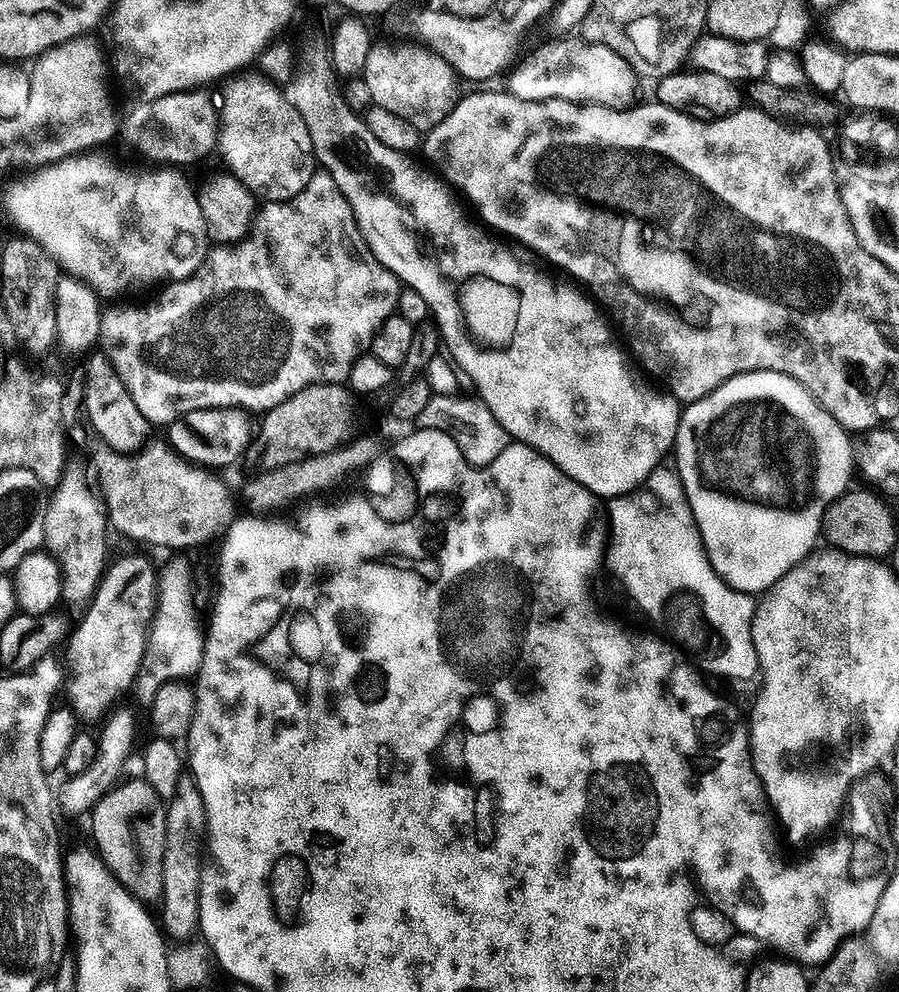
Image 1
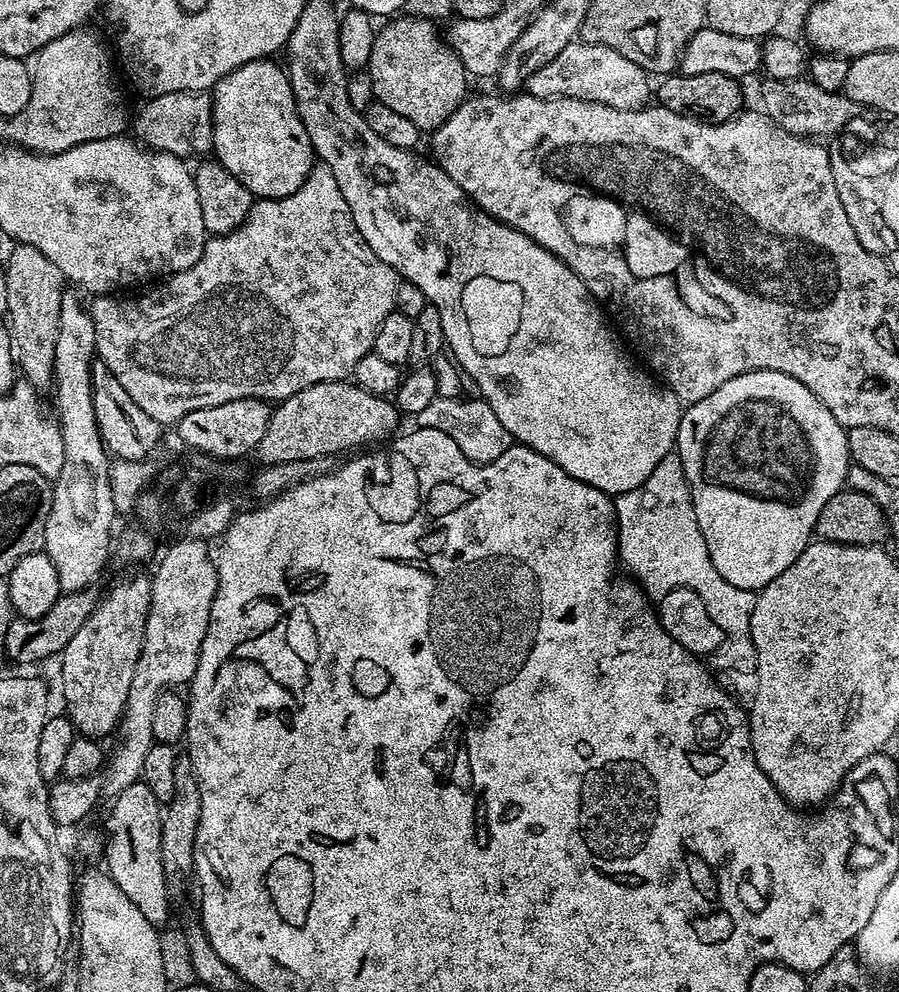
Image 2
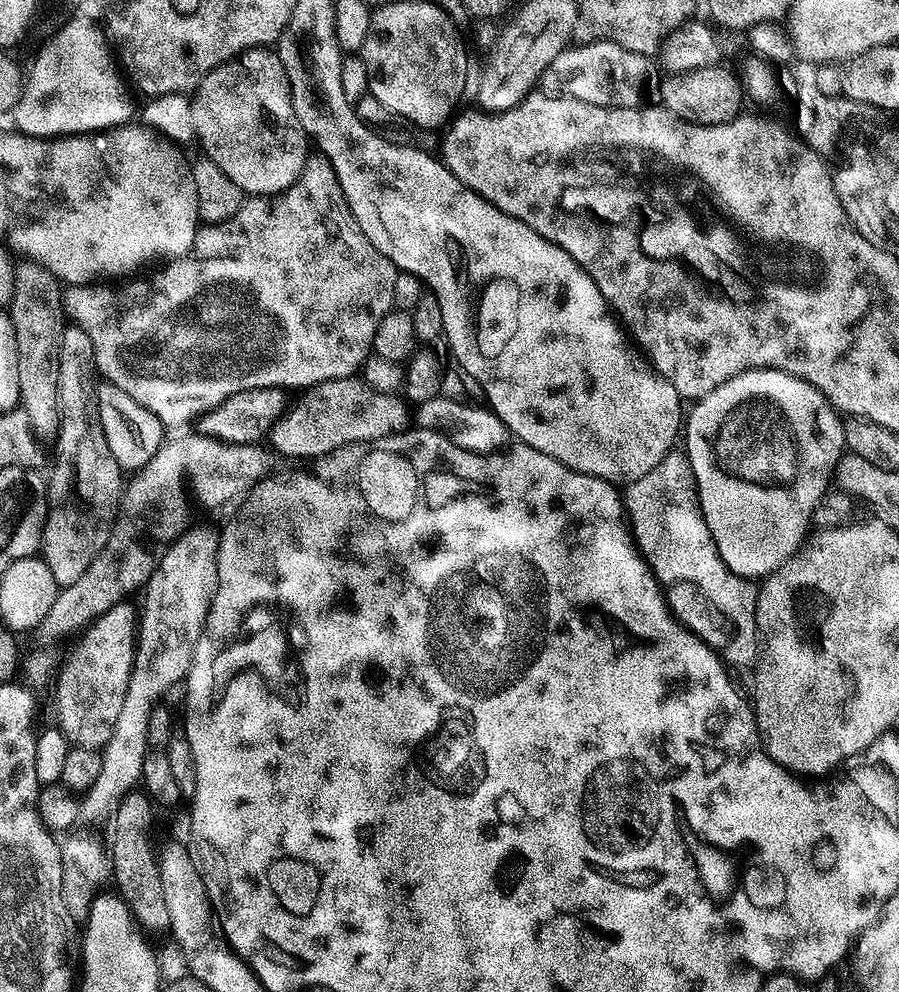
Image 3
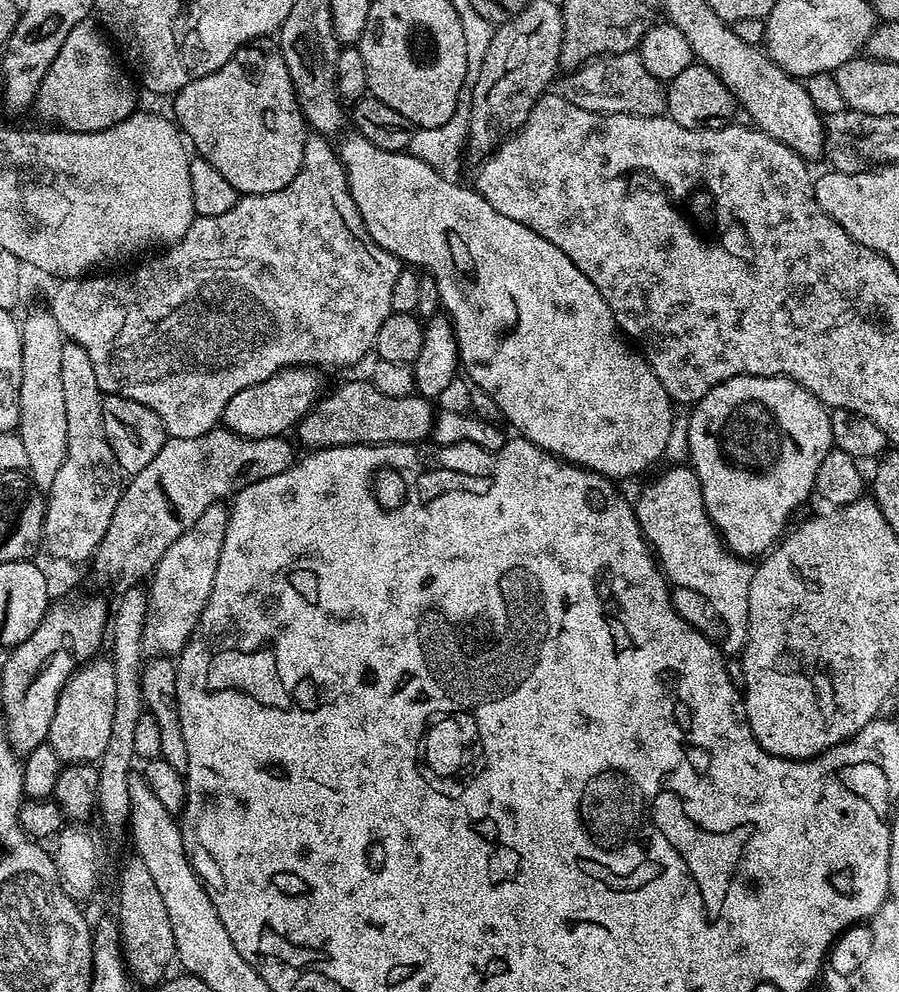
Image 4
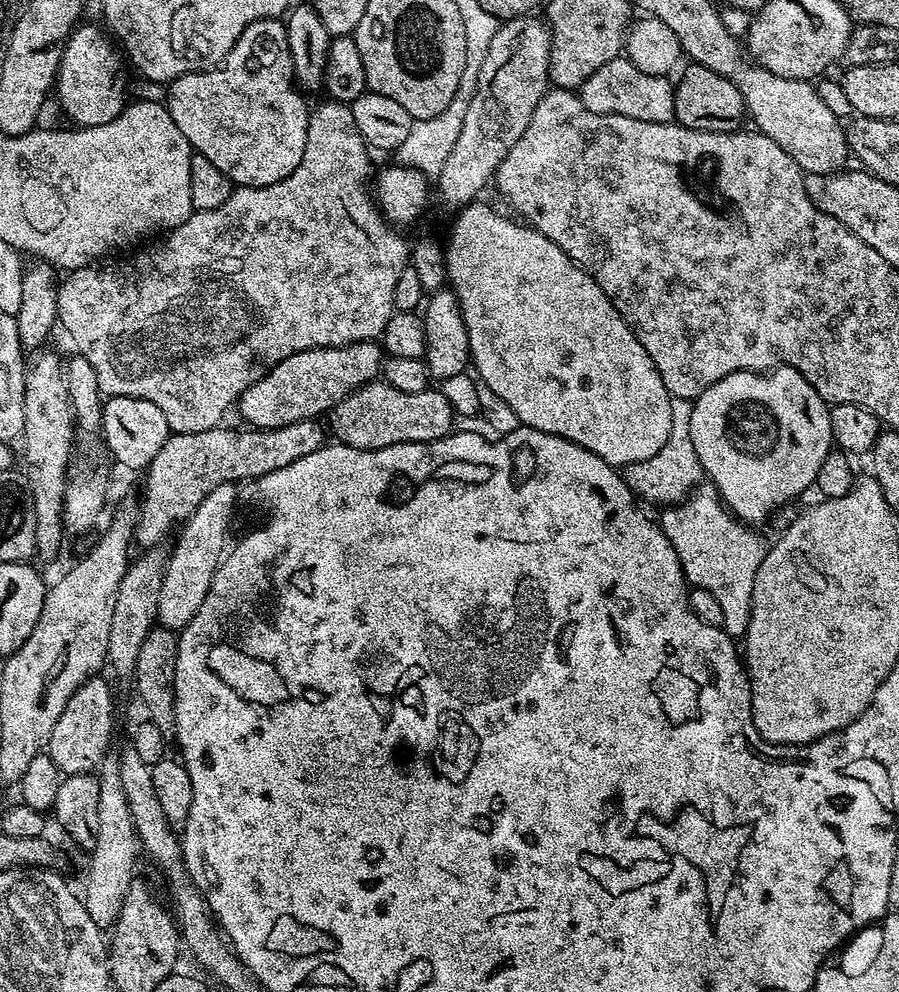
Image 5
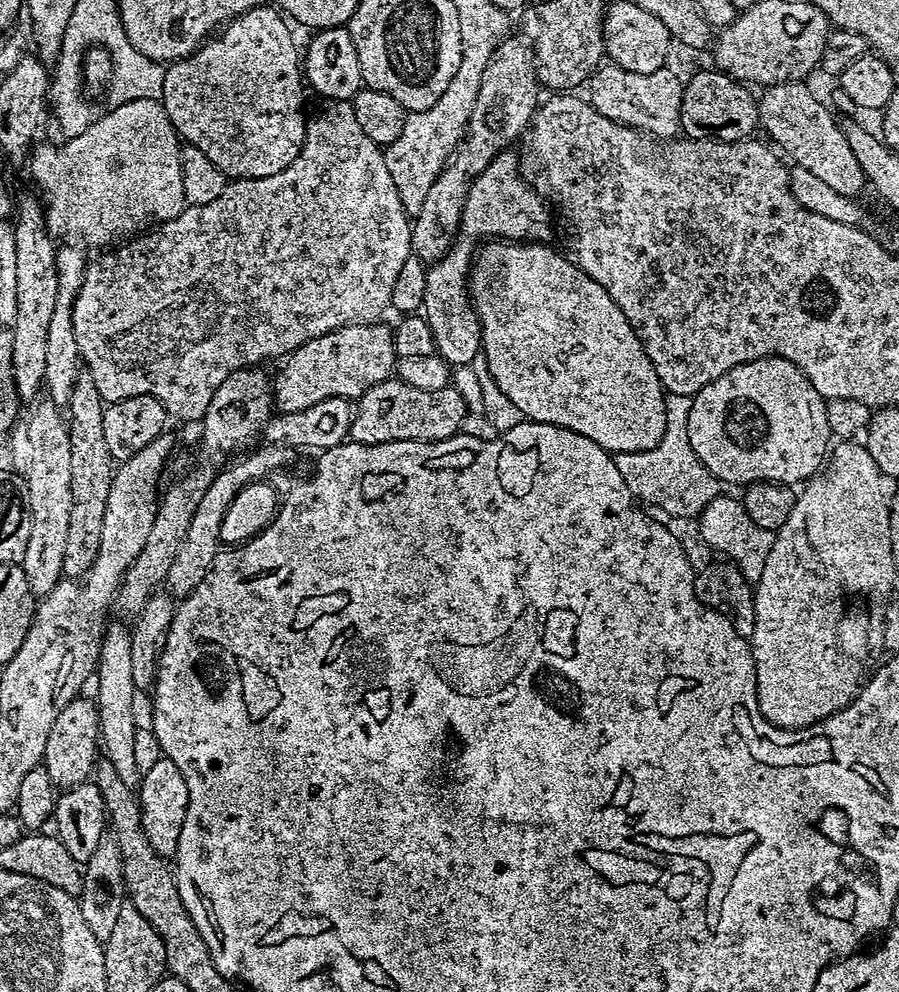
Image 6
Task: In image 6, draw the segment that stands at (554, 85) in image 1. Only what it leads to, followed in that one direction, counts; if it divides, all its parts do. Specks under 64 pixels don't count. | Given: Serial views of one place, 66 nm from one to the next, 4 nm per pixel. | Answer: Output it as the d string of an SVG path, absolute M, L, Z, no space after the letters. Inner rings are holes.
M605 63L593 72L588 81L586 99L594 106L594 110L598 110L598 114L614 122L637 129L660 142L671 140L681 135L684 86L681 77L668 71L667 67L663 67L654 70L654 74L634 74L622 70L617 64Z

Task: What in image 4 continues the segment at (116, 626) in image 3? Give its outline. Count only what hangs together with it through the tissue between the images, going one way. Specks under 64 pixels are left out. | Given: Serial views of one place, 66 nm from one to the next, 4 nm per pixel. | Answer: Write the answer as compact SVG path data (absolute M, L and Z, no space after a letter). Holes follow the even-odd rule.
M93 658L76 669L66 681L51 719L47 743L64 764L87 764L99 761L109 745L113 725L117 683L111 659Z

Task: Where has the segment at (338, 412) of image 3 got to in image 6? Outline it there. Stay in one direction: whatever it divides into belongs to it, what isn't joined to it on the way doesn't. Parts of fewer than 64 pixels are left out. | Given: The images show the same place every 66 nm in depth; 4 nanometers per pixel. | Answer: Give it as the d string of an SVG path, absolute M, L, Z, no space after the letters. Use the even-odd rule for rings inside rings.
M389 378L378 382L378 386L370 386L370 390L366 390L355 401L350 436L357 444L381 444L403 440L445 440L457 435L465 427L464 416L468 415L469 411L462 394L453 386L442 390L420 390L418 386L410 386L399 378Z

